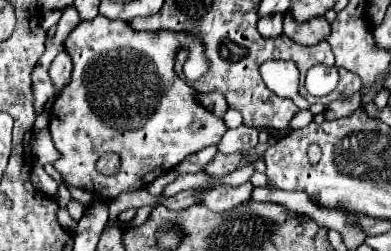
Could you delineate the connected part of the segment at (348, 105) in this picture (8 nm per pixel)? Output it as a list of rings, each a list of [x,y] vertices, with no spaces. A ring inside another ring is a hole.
[[[360,91],[355,93],[350,99],[344,101],[333,101],[324,110],[327,120],[333,120],[351,115],[360,107],[362,94]]]

